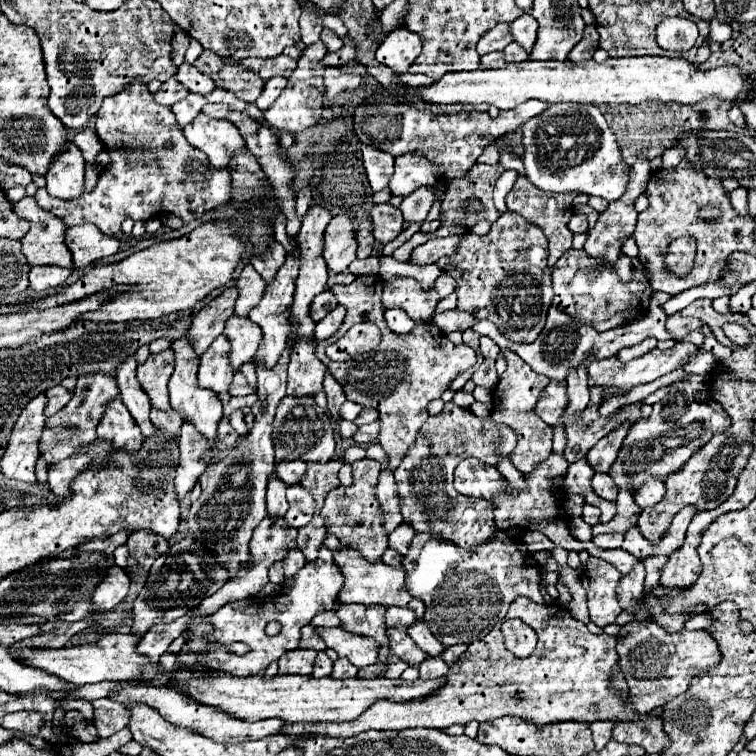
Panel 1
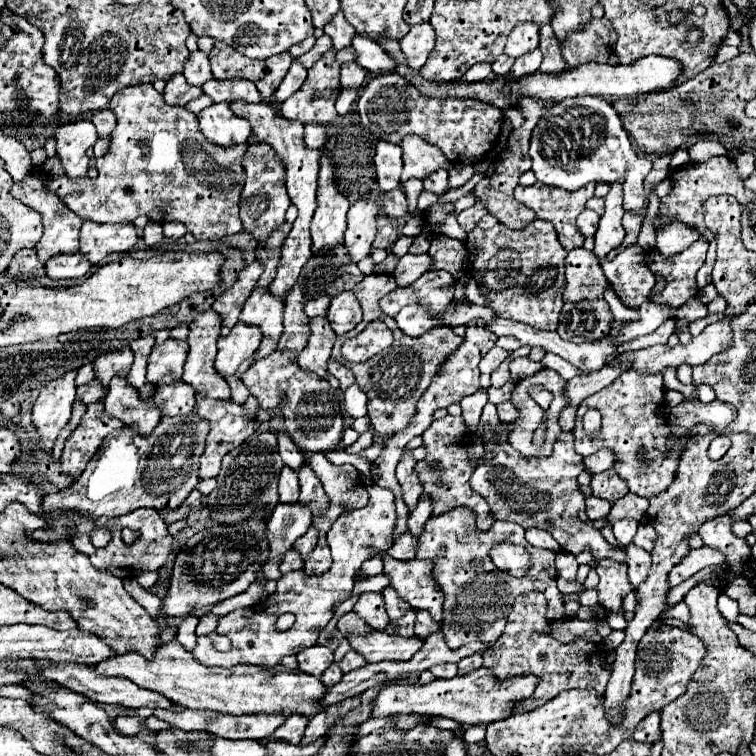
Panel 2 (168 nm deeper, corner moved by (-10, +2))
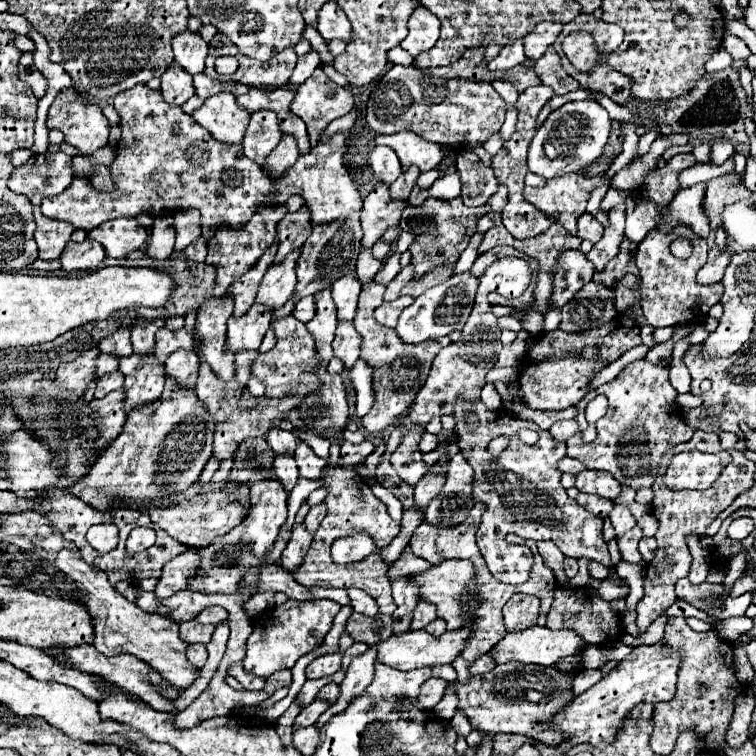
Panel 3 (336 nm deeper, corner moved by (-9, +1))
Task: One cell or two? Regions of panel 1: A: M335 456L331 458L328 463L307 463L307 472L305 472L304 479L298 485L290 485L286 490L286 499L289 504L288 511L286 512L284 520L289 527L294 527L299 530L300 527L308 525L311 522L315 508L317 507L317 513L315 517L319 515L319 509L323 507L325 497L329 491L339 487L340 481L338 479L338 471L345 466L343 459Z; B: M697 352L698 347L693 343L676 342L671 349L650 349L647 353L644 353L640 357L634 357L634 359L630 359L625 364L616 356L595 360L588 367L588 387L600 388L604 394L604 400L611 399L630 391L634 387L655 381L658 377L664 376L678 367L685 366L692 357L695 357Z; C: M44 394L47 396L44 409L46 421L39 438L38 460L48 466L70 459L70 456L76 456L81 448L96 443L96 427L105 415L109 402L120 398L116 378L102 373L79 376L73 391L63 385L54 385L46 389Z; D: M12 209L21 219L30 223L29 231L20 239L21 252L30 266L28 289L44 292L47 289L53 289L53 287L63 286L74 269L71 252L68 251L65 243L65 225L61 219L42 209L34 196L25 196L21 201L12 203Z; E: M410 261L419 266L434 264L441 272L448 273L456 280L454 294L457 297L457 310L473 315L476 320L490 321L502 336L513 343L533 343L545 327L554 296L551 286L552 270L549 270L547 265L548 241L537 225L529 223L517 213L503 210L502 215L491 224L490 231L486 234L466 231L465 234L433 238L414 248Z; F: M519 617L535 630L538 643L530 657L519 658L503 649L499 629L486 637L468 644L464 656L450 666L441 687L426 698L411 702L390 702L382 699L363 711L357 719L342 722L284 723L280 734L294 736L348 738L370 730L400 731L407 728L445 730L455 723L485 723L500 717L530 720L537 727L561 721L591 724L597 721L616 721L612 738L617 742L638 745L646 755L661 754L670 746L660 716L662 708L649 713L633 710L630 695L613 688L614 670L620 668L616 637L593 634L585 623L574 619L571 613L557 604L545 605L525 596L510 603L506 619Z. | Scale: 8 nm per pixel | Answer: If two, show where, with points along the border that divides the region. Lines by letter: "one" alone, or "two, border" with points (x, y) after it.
A: two, border (299, 486), (302, 486), (312, 497), (315, 507)
B: one
C: two, border (72, 391), (70, 399), (46, 418)
D: two, border (30, 266), (53, 264), (72, 269)
E: two, border (464, 234), (451, 256), (443, 256), (433, 263)
F: two, border (659, 716), (650, 716), (644, 720), (621, 720), (616, 722)

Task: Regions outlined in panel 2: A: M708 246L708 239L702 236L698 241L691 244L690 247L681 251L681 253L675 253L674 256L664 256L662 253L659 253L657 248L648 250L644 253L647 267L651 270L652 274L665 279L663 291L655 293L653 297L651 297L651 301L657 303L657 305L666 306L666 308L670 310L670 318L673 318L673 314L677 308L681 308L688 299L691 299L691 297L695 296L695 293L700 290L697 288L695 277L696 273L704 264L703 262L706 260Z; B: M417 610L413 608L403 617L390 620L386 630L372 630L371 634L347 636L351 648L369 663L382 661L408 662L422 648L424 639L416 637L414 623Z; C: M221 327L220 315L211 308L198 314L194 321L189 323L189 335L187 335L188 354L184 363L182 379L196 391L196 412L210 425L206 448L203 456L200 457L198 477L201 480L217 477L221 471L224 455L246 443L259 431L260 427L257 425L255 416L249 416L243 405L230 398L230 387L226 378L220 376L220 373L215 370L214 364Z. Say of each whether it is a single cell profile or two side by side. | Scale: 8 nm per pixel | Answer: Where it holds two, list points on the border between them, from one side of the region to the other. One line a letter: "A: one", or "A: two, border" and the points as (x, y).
A: one
B: two, border (385, 631), (401, 636), (414, 636)
C: two, border (196, 393), (200, 392), (218, 399), (229, 398)

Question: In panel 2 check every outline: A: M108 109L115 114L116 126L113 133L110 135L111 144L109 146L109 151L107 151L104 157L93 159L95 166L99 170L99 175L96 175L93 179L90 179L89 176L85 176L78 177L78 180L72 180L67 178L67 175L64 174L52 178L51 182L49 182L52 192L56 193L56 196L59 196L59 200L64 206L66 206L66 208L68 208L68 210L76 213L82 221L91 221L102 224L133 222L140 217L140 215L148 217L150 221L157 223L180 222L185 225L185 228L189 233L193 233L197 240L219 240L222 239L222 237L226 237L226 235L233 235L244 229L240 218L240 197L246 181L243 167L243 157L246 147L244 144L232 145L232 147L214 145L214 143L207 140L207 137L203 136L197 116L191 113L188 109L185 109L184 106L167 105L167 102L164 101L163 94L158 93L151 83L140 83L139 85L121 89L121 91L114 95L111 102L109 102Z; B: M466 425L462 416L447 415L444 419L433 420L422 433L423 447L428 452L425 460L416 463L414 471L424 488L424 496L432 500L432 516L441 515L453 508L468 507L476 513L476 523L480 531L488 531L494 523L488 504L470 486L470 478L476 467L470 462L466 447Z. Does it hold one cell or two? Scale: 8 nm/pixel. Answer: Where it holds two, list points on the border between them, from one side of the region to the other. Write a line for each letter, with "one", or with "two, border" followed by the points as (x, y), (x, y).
A: one
B: one

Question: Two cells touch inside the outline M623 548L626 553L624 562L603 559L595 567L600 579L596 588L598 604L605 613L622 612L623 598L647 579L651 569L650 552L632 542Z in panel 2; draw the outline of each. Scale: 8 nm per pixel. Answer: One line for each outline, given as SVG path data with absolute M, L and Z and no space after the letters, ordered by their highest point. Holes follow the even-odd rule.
M634 543L624 546L626 560L624 562L628 568L629 582L632 588L638 588L647 579L651 569L652 559L650 552L635 546Z
M603 559L598 561L595 569L600 579L596 588L598 604L605 613L622 612L623 598L634 590L629 582L626 563L616 563L610 559Z

